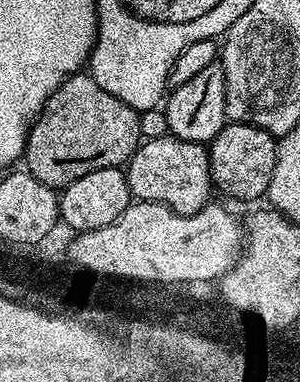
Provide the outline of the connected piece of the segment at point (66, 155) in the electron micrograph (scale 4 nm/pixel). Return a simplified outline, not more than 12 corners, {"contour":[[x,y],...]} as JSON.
{"contour":[[87,72],[28,130],[27,172],[57,191],[127,166],[140,113]]}

